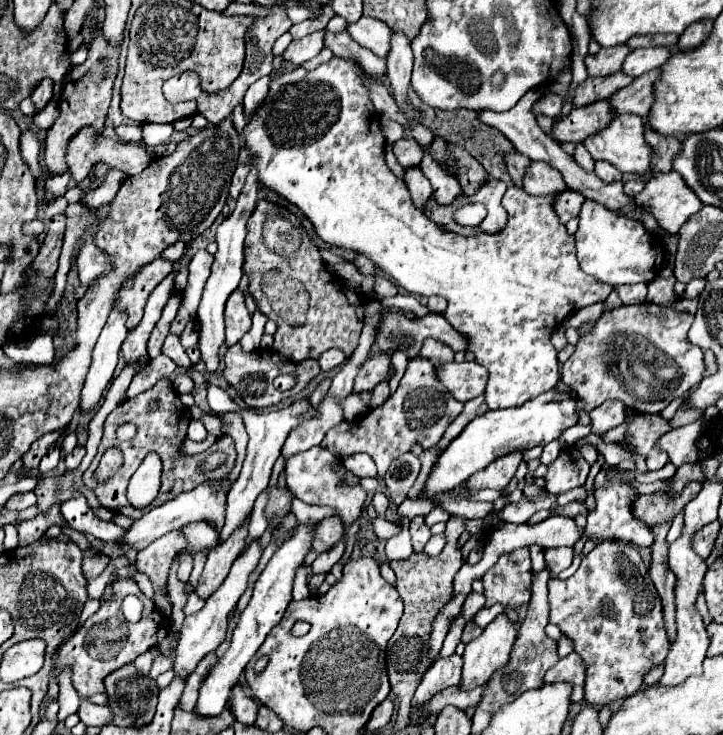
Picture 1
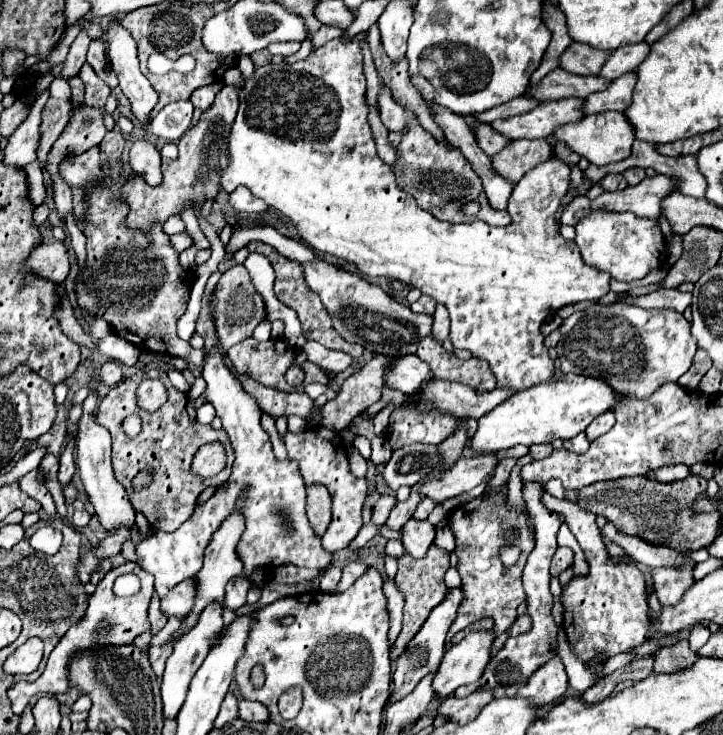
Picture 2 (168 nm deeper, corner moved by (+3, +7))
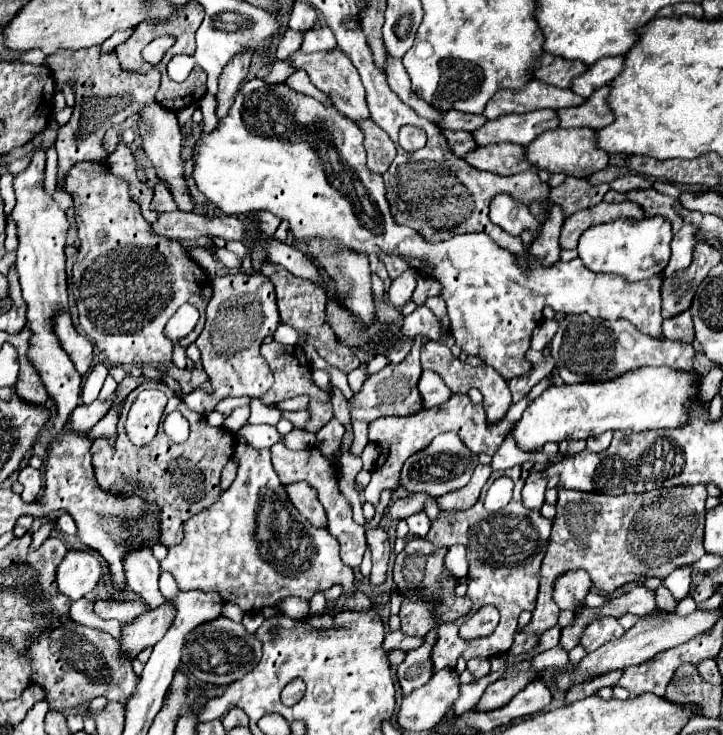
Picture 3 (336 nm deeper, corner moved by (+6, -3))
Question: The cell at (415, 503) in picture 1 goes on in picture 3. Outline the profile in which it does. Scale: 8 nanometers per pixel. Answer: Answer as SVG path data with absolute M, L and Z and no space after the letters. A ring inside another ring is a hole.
M550 375L542 379L522 400L513 404L508 410L502 422L488 426L486 422L486 414L484 408L480 404L472 404L472 400L466 394L454 394L448 402L444 402L438 408L432 410L422 410L414 416L402 416L402 418L378 418L370 424L370 434L368 440L374 442L378 446L378 460L376 466L372 468L371 480L368 488L364 490L364 500L372 502L374 506L378 506L380 502L380 494L387 489L391 492L400 487L400 470L402 464L406 462L406 458L410 458L412 454L424 450L438 434L442 432L458 432L460 438L464 440L464 444L474 452L474 454L490 454L494 456L494 452L498 450L498 446L502 444L504 438L510 434L512 426L521 418L525 408L549 386Z

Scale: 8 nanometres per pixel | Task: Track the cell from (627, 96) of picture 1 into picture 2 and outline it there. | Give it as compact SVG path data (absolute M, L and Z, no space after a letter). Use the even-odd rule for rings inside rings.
M627 72L613 80L613 84L603 90L595 92L585 100L583 112L585 114L601 114L607 110L627 110L631 106L631 94L637 84L637 72Z

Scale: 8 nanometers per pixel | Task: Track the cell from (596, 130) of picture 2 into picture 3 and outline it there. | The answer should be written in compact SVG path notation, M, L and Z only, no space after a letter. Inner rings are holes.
M590 128L548 130L526 146L524 158L536 170L548 170L552 174L560 172L560 174L576 176L576 178L588 178L590 174L604 170L608 164L608 154L596 146L596 132Z

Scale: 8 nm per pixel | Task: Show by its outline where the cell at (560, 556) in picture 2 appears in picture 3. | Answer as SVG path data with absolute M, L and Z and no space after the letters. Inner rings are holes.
M584 570L566 572L556 580L554 602L560 606L560 610L578 610L580 606L584 606L590 588L592 588L592 580L588 572Z

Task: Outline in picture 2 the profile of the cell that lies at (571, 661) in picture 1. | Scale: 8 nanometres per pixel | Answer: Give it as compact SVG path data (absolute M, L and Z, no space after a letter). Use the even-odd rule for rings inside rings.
M559 656L551 658L543 668L539 668L527 682L527 686L519 692L519 696L529 698L533 704L553 704L561 696L565 696L569 688L569 676L565 672L565 664Z

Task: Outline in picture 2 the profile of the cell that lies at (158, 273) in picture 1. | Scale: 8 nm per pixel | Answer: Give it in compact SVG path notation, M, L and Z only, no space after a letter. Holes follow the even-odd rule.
M89 148L79 156L67 156L67 160L59 164L59 176L63 176L69 186L83 186L89 190L89 212L83 230L87 236L87 272L77 288L79 306L107 320L117 336L141 350L179 356L189 364L201 366L203 350L193 350L191 344L177 336L175 328L187 308L185 294L193 274L181 270L179 254L171 248L163 228L155 226L151 232L133 232L125 228L127 204L117 202L109 188L95 186L101 178L99 164L99 148Z

